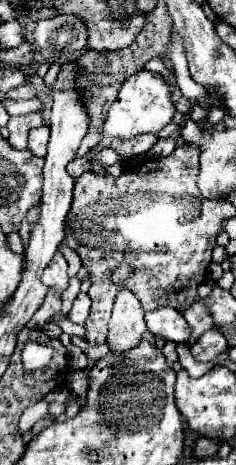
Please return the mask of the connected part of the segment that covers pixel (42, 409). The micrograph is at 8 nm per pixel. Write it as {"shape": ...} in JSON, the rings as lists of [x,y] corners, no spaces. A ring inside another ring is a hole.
{"shape":[[[35,401],[33,405],[29,405],[25,411],[23,411],[23,415],[21,415],[21,419],[19,419],[19,431],[21,433],[25,433],[25,431],[29,431],[43,415],[47,415],[47,401]]]}

